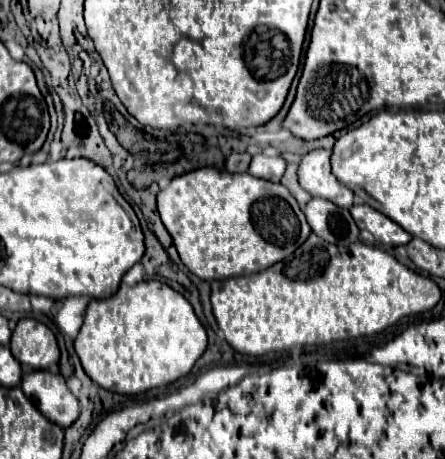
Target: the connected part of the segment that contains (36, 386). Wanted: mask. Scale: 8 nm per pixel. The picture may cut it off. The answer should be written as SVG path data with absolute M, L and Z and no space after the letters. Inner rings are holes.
M30 371L22 377L20 387L52 423L66 429L76 421L78 401L66 387L62 375L52 375L50 371Z

